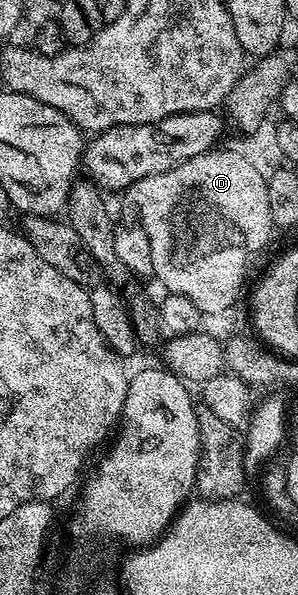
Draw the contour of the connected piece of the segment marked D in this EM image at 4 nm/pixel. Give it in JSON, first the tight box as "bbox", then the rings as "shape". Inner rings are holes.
{"bbox":[129,151,273,309],"shape":[[[219,151],[189,158],[164,173],[141,178],[129,188],[131,200],[139,211],[138,223],[149,238],[154,279],[160,280],[168,293],[184,295],[202,309],[223,308],[232,296],[245,288],[251,259],[270,242],[273,233],[267,176],[259,173],[258,166],[249,157],[239,152]]]}

